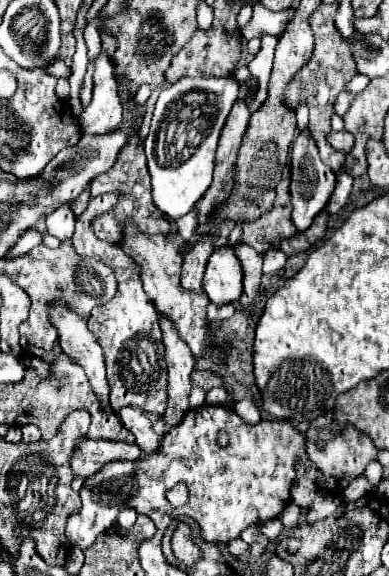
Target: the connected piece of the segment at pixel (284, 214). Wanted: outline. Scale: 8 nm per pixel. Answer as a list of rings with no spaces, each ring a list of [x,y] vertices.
[[[289,167],[283,169],[283,179],[275,185],[275,203],[267,215],[259,217],[257,221],[243,221],[243,243],[251,245],[259,253],[267,253],[277,249],[283,239],[295,235],[295,225],[291,223],[291,171]]]

